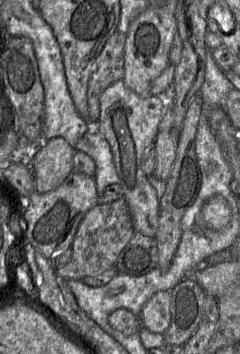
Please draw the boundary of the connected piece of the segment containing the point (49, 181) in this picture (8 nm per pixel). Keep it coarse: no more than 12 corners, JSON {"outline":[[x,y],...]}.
{"outline":[[55,137],[32,151],[35,191],[56,189],[73,172],[75,148]]}

